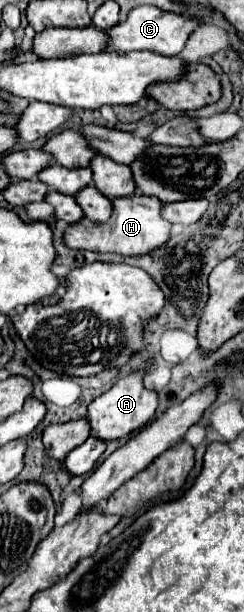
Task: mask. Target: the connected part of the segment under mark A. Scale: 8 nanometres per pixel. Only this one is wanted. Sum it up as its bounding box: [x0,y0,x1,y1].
[89,365,157,441]

